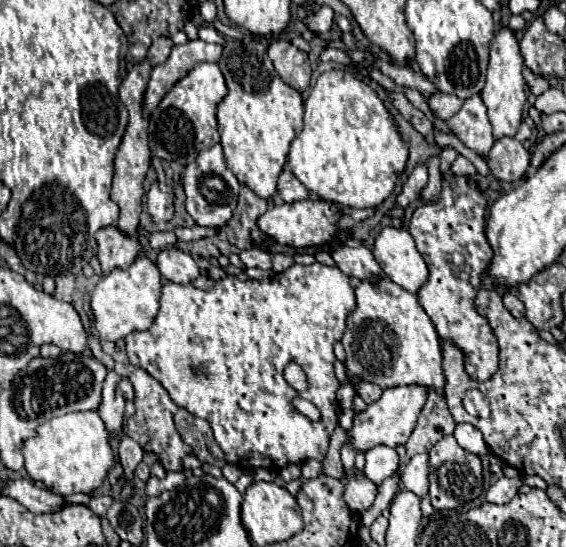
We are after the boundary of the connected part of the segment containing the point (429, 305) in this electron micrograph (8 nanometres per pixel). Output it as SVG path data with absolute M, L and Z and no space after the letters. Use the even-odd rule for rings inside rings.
M453 177L443 181L439 201L417 207L409 223L409 233L415 239L417 251L429 267L429 279L419 291L419 303L435 323L439 337L451 339L465 353L465 369L477 381L491 379L499 365L495 335L487 319L473 307L475 293L493 257L485 237L485 209L487 201L477 183L467 177Z

